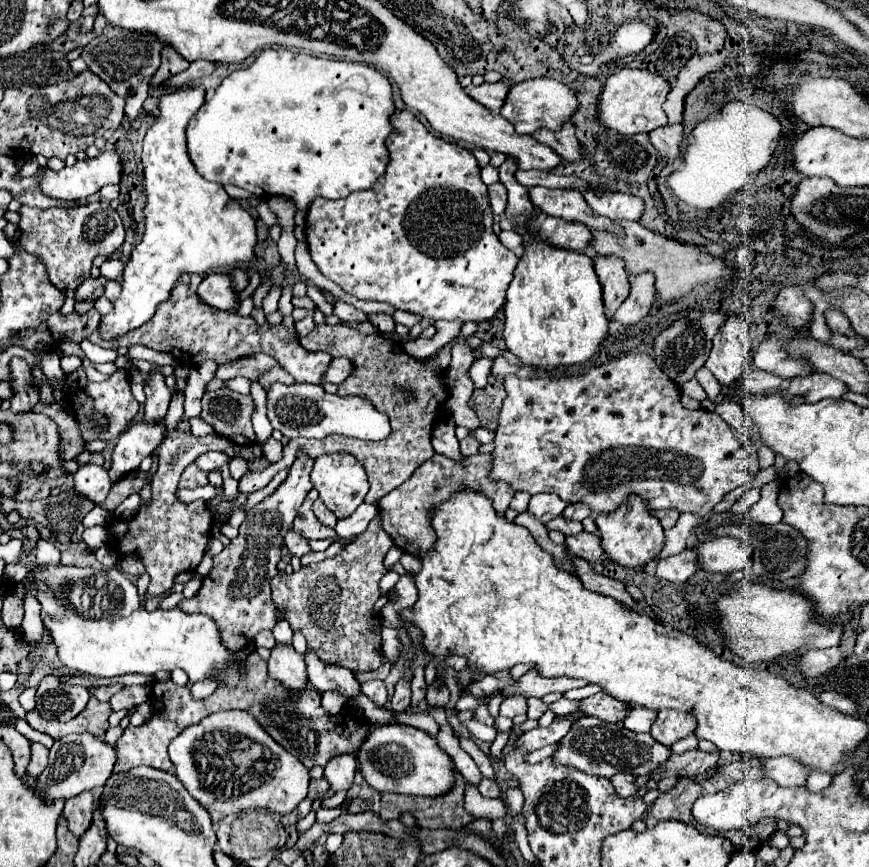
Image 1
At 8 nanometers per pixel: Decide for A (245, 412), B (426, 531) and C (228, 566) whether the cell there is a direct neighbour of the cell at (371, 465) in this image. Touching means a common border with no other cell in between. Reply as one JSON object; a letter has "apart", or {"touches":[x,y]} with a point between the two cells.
{"A":"apart","B":{"touches":[407,478]},"C":{"touches":[304,452]}}

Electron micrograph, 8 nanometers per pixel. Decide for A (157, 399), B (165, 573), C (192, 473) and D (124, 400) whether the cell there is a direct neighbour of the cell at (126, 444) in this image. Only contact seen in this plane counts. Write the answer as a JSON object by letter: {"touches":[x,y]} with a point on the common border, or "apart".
{"A":{"touches":[153,420]},"B":{"touches":[159,444]},"C":"apart","D":{"touches":[124,431]}}

